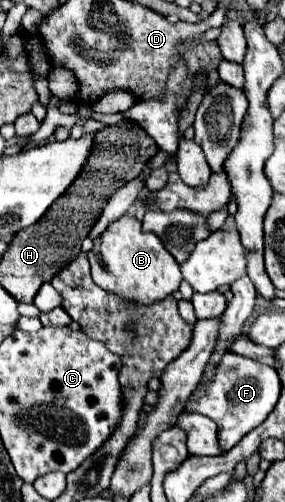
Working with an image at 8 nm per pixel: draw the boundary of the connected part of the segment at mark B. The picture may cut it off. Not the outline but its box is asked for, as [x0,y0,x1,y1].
[88,217,182,305]

